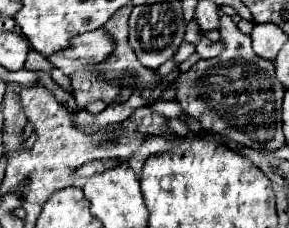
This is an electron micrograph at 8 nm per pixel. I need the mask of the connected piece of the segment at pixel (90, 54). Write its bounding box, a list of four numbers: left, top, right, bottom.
[49,29,113,75]

